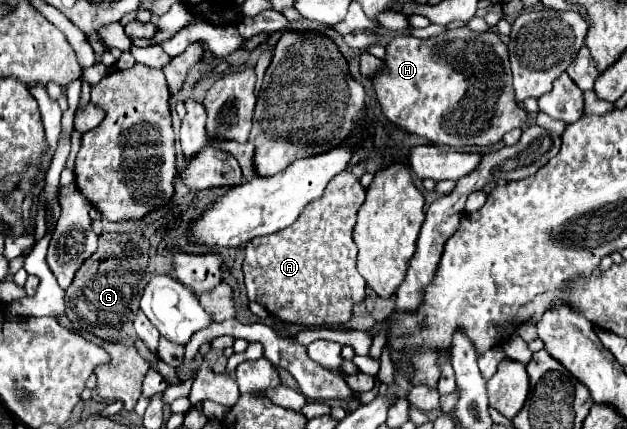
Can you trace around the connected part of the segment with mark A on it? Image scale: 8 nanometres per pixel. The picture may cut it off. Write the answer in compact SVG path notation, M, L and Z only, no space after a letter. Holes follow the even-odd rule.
M341 171L327 185L323 199L309 203L291 227L249 241L243 261L249 301L263 305L273 317L291 325L323 327L347 323L353 307L365 297L363 277L355 269L357 247L351 237L363 201L365 187L353 173ZM253 243L265 245L253 253ZM311 243L319 243L319 249Z

